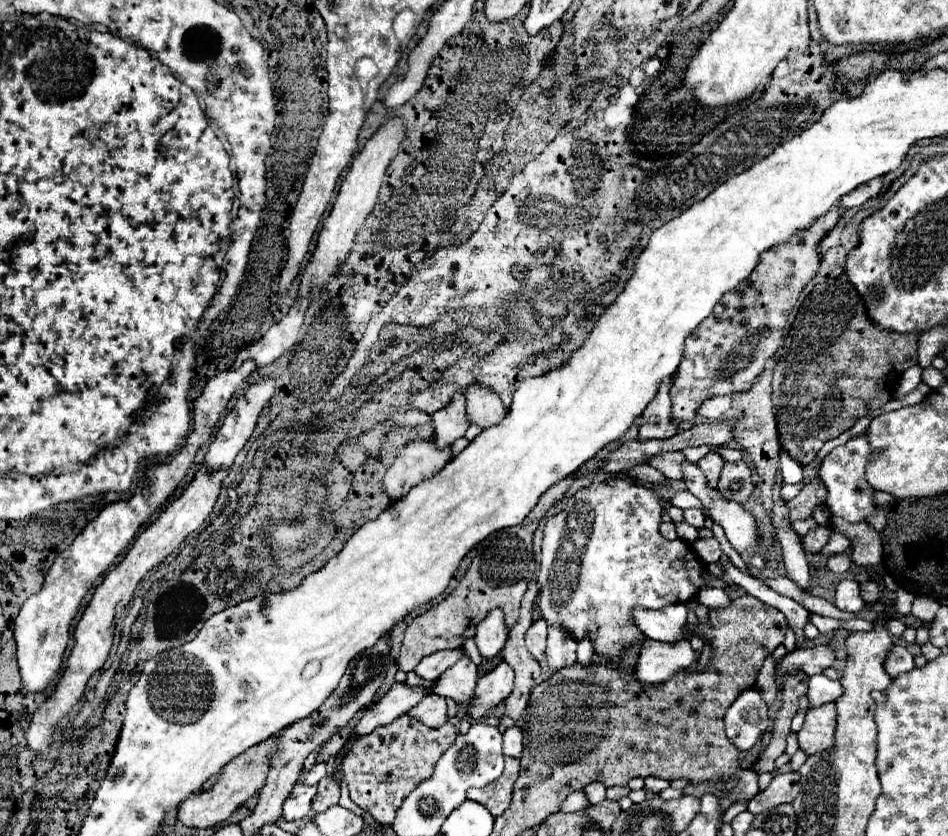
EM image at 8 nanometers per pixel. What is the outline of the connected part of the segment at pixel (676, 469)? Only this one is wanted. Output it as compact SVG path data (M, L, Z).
M662 453L660 457L650 457L646 463L664 473L666 479L682 479L682 469L680 463L684 461L682 453Z

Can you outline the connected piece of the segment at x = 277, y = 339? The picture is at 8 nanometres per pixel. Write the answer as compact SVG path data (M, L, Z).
M308 297L296 299L296 303L288 309L288 313L278 323L274 323L264 333L264 337L260 337L248 349L238 353L234 367L240 367L246 359L256 359L258 367L264 367L274 359L278 359L282 353L286 353L288 349L292 349L298 343L300 325L304 321L304 311L308 309L308 305L310 305Z

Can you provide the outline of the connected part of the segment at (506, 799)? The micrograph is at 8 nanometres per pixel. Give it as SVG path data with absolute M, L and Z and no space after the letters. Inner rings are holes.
M506 757L506 769L502 777L482 789L470 789L468 799L484 805L492 813L492 817L502 815L504 809L508 809L512 799L512 787L514 787L514 781L518 779L518 765L520 765L518 759Z

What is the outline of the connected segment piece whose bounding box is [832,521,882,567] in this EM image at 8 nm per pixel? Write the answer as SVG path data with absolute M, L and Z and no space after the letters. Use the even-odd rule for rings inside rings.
M832 523L836 531L842 531L852 539L852 561L864 567L878 565L882 561L882 537L868 523Z

